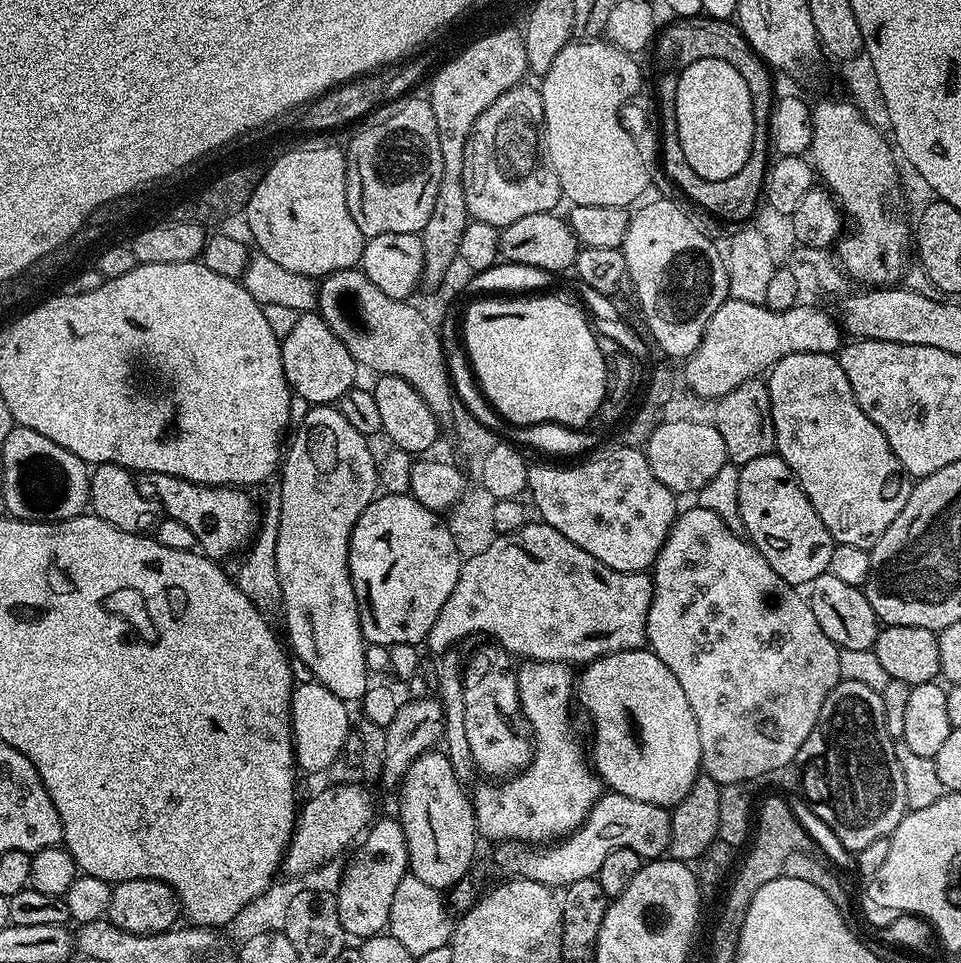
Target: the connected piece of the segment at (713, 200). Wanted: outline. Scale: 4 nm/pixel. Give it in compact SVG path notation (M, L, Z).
M663 119L658 124L658 164L672 183L673 189L677 193L680 191L682 195L689 196L689 201L693 205L704 208L710 215L717 216L724 222L729 222L729 220L748 222L753 219L762 200L764 177L770 167L769 158L770 154L768 156L766 151L760 151L757 147L750 150L750 158L746 158L746 166L742 173L744 192L739 192L733 181L710 182L706 178L698 178L698 174L694 174L694 170L690 167L690 162L686 162L686 154L682 154L682 146L678 142L676 130L668 130L668 124Z

